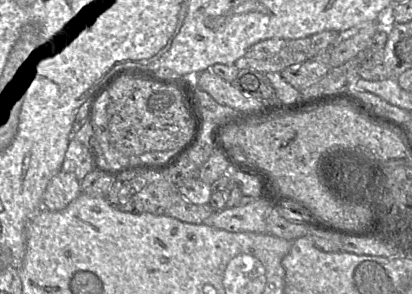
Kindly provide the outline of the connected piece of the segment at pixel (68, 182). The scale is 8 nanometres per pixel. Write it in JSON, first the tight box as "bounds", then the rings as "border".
{"bounds":[42,171,81,211],"border":[[[60,171],[48,182],[42,206],[51,211],[65,208],[81,193],[80,180],[73,172]]]}

